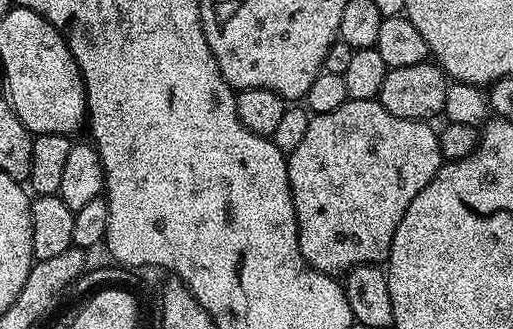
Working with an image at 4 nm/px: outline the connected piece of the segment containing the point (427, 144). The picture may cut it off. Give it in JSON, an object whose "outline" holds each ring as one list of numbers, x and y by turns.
{"outline":[[351,98,333,112,315,114,296,152,288,155,286,167,294,211,298,221,298,243,304,260,313,270,331,276,345,275,353,266,382,264,390,256,392,236,408,204,436,176,444,164,438,130,429,121,404,120,392,116,375,99]]}

